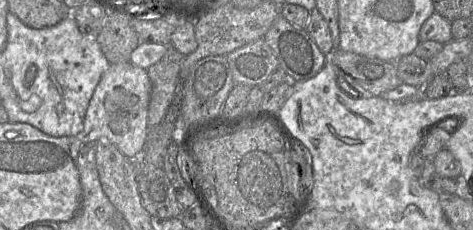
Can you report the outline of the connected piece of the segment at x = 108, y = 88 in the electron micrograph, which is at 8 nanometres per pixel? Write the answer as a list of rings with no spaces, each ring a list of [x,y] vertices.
[[[131,62],[111,64],[110,67],[103,73],[90,99],[87,111],[85,114],[85,118],[83,121],[83,130],[75,137],[78,137],[83,144],[95,144],[100,138],[105,138],[108,141],[110,141],[112,144],[114,144],[119,149],[119,151],[127,158],[129,159],[139,158],[139,156],[142,154],[144,150],[145,143],[147,140],[147,135],[148,135],[147,120],[148,120],[148,107],[150,102],[150,95],[151,95],[151,82],[146,69],[135,66]]]

